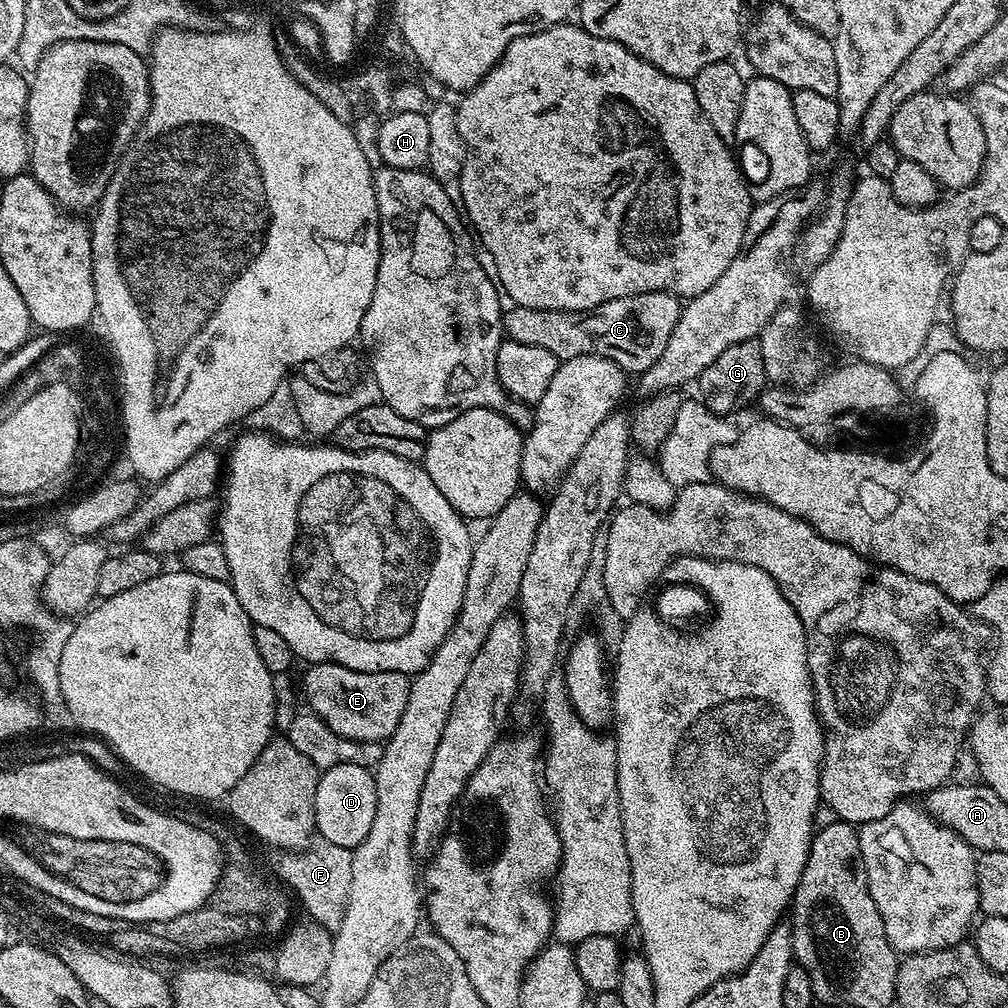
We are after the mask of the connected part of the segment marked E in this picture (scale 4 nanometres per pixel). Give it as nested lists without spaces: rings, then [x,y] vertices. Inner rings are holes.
[[[314,664],[307,670],[304,696],[312,715],[344,738],[387,741],[406,710],[409,677],[400,672],[359,672],[337,664]]]

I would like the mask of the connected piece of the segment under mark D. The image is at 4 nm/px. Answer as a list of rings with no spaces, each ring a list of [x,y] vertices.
[[[357,764],[323,769],[314,798],[319,839],[334,842],[334,846],[356,849],[364,841],[366,834],[370,834],[370,825],[374,823],[377,806],[376,778],[369,769]]]

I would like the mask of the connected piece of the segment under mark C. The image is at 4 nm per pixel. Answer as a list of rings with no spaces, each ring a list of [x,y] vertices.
[[[668,292],[614,298],[589,312],[512,306],[502,316],[503,335],[514,342],[526,342],[526,346],[542,346],[542,350],[550,350],[561,362],[579,356],[601,356],[617,364],[626,374],[639,374],[650,370],[662,350],[666,350],[666,342],[670,342],[670,334],[674,334],[674,326],[678,326],[681,307],[681,297]]]

